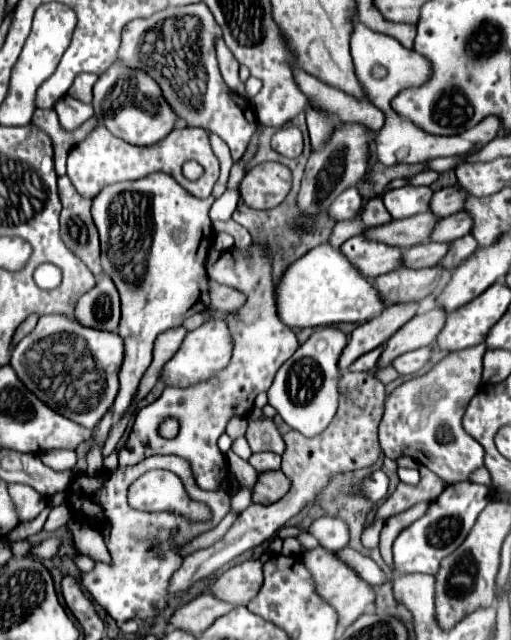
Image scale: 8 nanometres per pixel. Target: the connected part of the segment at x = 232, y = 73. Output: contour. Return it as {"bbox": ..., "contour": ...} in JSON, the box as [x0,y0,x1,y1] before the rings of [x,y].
{"bbox":[217,39,247,99],"contour":[[[219,39],[217,41],[217,59],[219,59],[219,67],[221,67],[221,75],[227,83],[227,87],[237,93],[239,97],[247,99],[247,93],[245,93],[245,85],[241,83],[239,79],[239,63],[237,59],[231,55],[229,47],[225,47],[225,41]]]}

